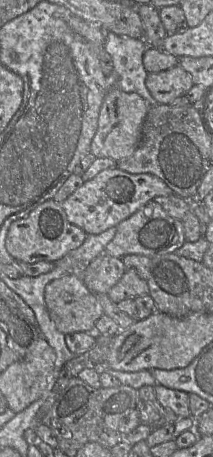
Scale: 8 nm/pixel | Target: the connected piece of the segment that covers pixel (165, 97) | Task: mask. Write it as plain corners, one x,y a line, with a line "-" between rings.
179,64
158,72
148,73
145,85
158,104
171,105
194,85
192,76

